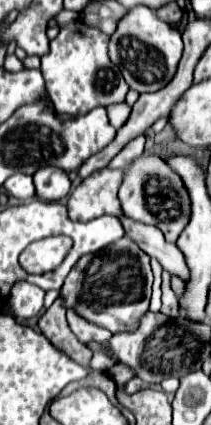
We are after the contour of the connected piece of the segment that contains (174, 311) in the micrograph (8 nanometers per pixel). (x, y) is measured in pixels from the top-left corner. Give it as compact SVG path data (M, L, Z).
M163 270L163 284L161 284L161 290L163 290L161 314L169 316L169 318L177 318L177 316L179 316L179 304L177 304L175 292L173 292L171 286L169 286L169 272L165 272L165 270Z

